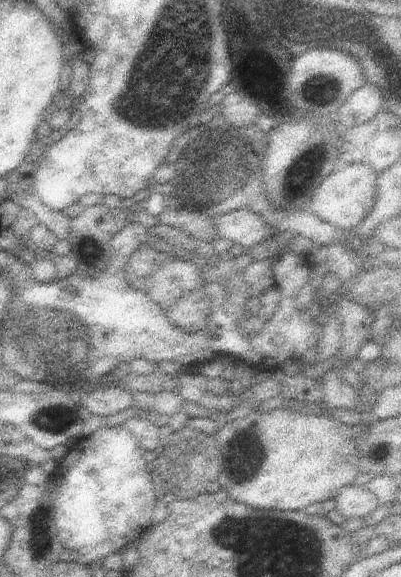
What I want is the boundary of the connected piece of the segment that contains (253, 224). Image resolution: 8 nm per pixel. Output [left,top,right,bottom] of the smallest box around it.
[214,209,272,251]

